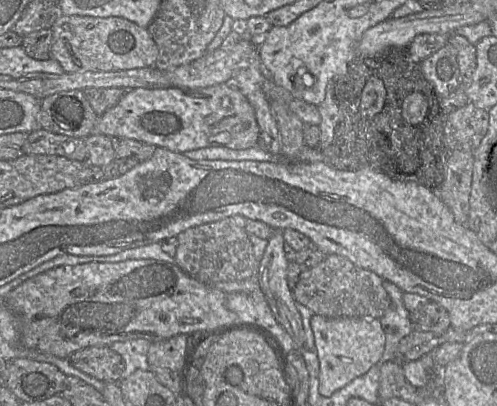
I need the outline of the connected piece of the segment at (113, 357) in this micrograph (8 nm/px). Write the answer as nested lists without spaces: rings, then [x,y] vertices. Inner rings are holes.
[[[91,346],[74,352],[70,362],[80,371],[103,382],[119,382],[125,370],[121,355],[107,346]]]

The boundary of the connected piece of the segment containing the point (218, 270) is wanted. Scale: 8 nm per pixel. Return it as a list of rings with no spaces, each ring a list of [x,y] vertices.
[[[232,217],[191,227],[177,236],[175,263],[188,275],[205,283],[240,281],[257,275],[257,262],[252,244],[244,228],[238,227]]]

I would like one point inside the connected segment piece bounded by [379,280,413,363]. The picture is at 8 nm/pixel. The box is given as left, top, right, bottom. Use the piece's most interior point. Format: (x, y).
(396, 324)

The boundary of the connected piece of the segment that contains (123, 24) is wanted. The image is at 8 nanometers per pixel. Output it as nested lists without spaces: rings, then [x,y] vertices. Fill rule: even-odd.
[[[61,14],[52,26],[51,57],[56,59],[66,73],[86,71],[118,71],[154,67],[158,58],[158,46],[147,28],[123,17],[94,17]]]

